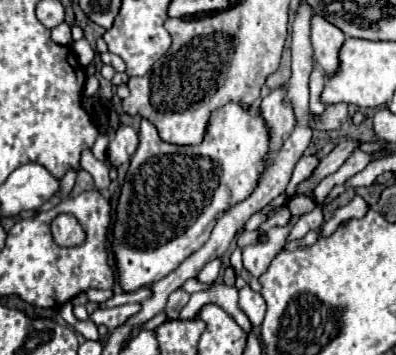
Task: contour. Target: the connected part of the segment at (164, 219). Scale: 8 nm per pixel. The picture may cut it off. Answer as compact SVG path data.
M235 102L213 112L205 140L199 146L175 146L163 142L157 128L145 118L141 118L139 140L141 144L133 154L135 158L131 158L131 166L121 186L111 238L111 250L115 254L123 292L135 292L143 286L155 284L159 278L173 272L187 256L197 252L209 240L209 234L221 214L251 194L259 174L269 164L265 162L265 154L269 152L269 132L261 114L255 112L255 108L243 110Z

